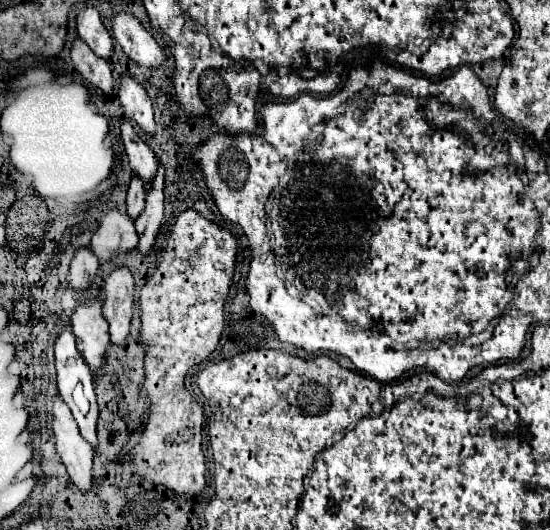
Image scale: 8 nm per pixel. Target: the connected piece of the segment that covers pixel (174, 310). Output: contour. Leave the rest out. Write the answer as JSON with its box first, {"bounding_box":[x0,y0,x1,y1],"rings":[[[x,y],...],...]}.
{"bounding_box":[133,210,237,496],"rings":[[[185,210],[177,216],[165,240],[163,260],[153,278],[143,286],[141,302],[141,342],[145,346],[145,392],[151,400],[151,414],[139,446],[133,450],[133,466],[143,480],[161,484],[173,492],[195,496],[205,488],[205,456],[201,452],[203,408],[193,404],[193,396],[185,390],[185,374],[189,368],[201,364],[219,344],[223,330],[223,304],[229,294],[237,244],[235,238],[201,218],[195,210]]]}

